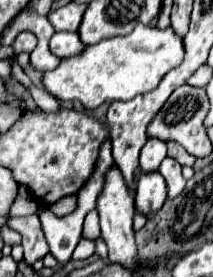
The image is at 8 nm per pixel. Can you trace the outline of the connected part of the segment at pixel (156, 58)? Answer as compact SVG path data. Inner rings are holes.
M135 26L127 36L107 38L71 58L61 58L55 70L43 72L43 88L57 100L79 100L87 110L97 108L103 102L131 100L135 94L153 90L167 70L175 68L183 60L183 42L171 28L159 30L149 26Z

